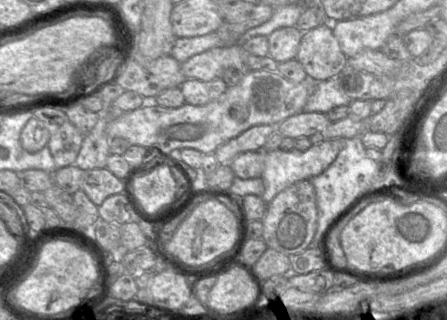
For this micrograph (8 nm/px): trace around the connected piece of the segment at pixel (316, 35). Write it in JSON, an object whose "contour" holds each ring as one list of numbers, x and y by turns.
{"contour":[[332,23,303,32,296,59,313,82,335,78,347,65,347,57,333,34]]}

